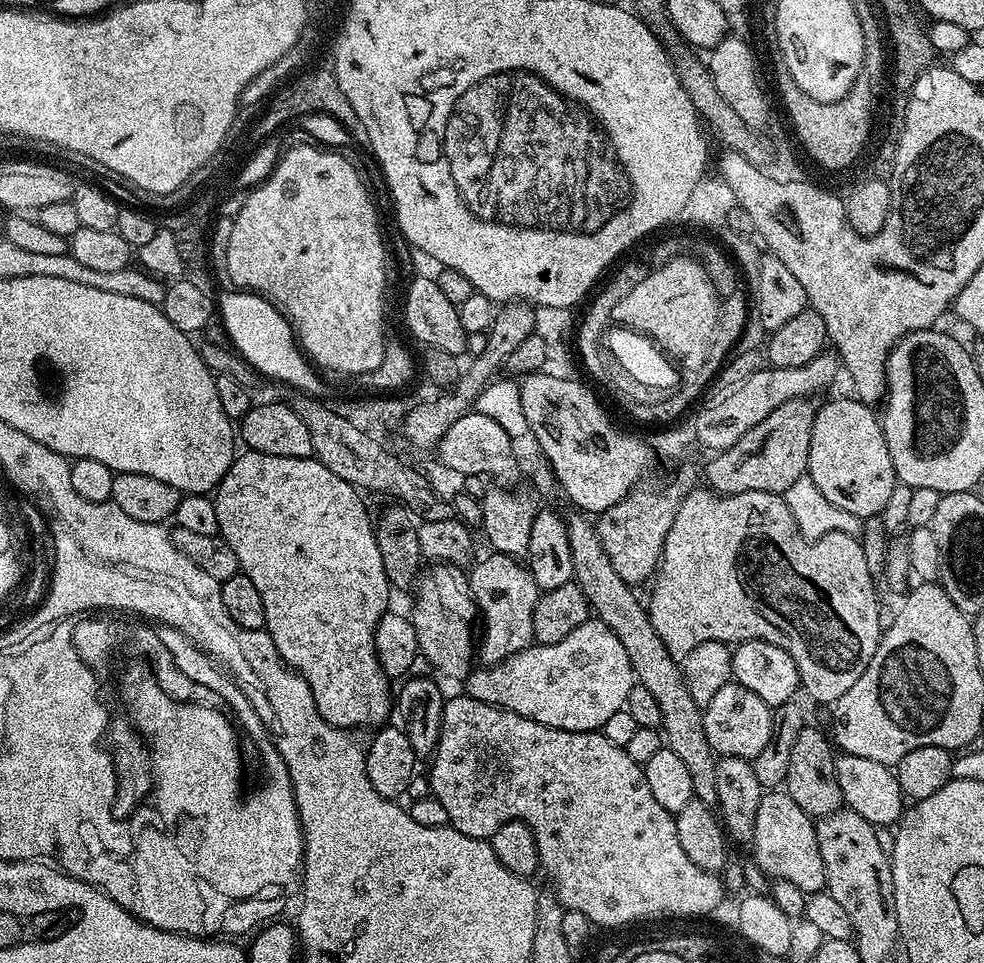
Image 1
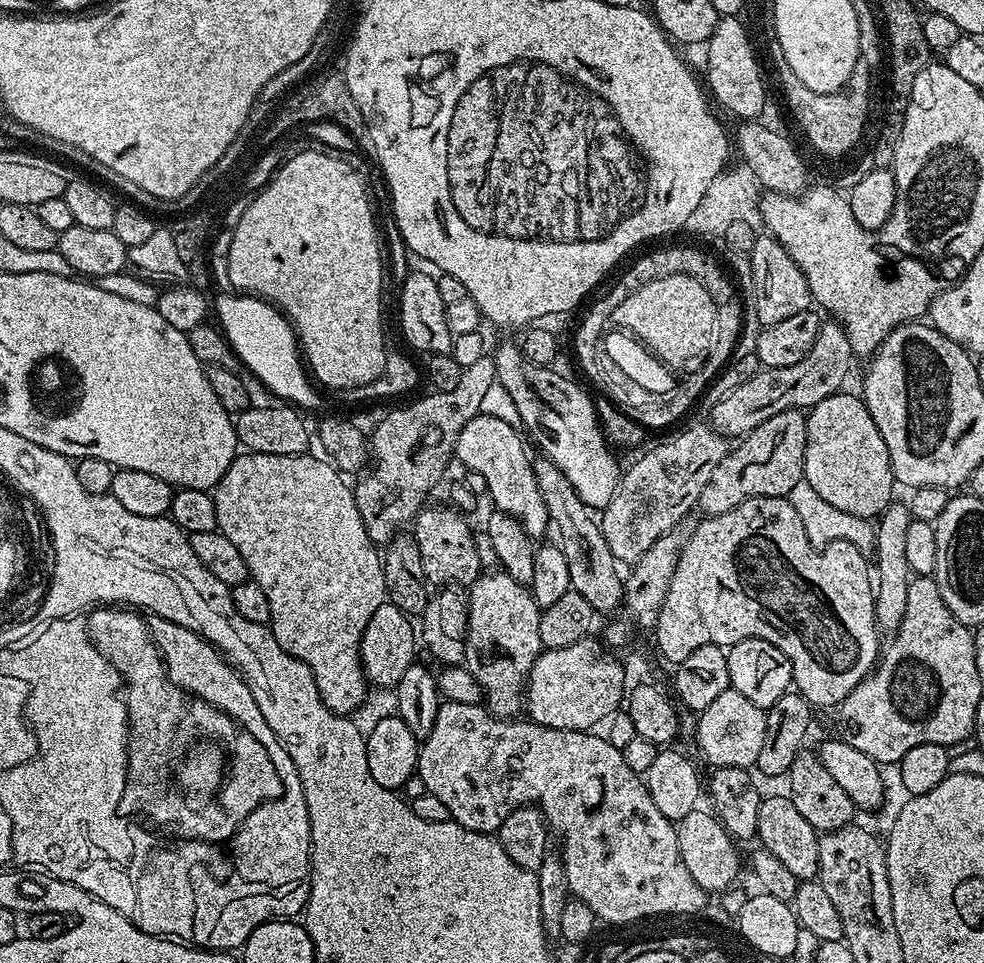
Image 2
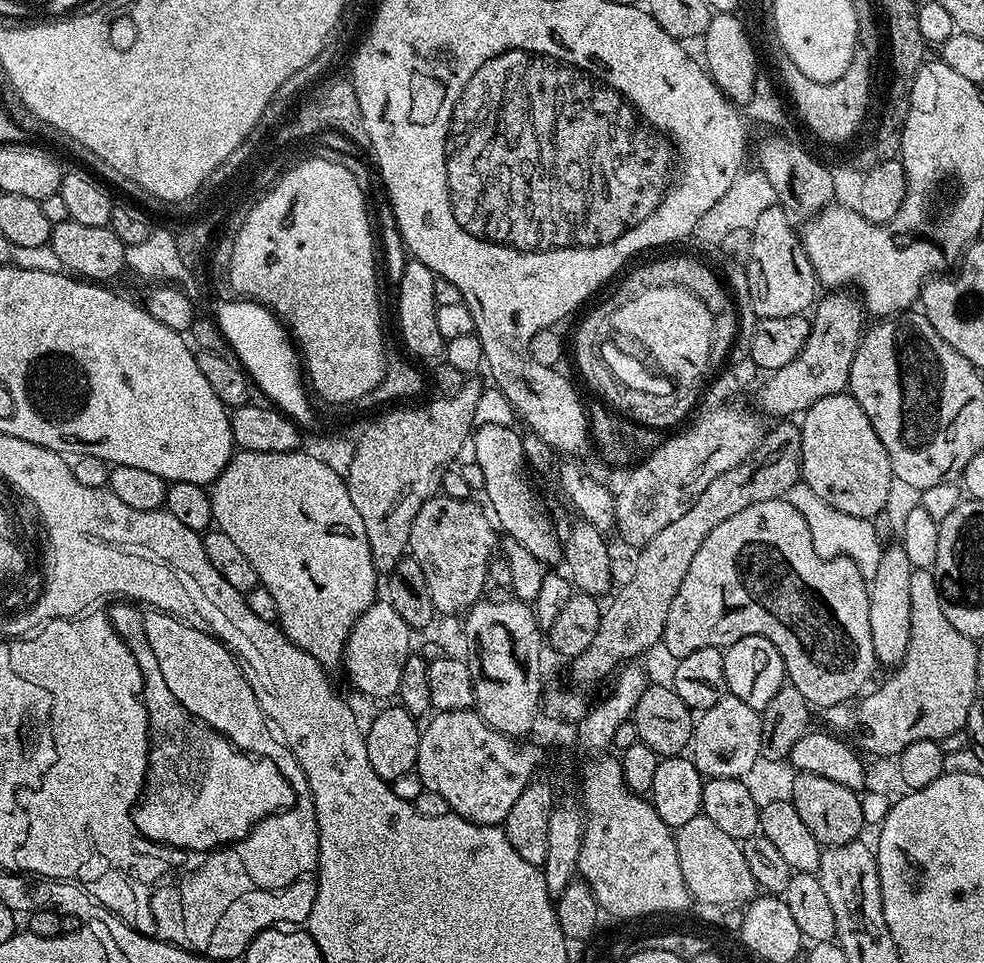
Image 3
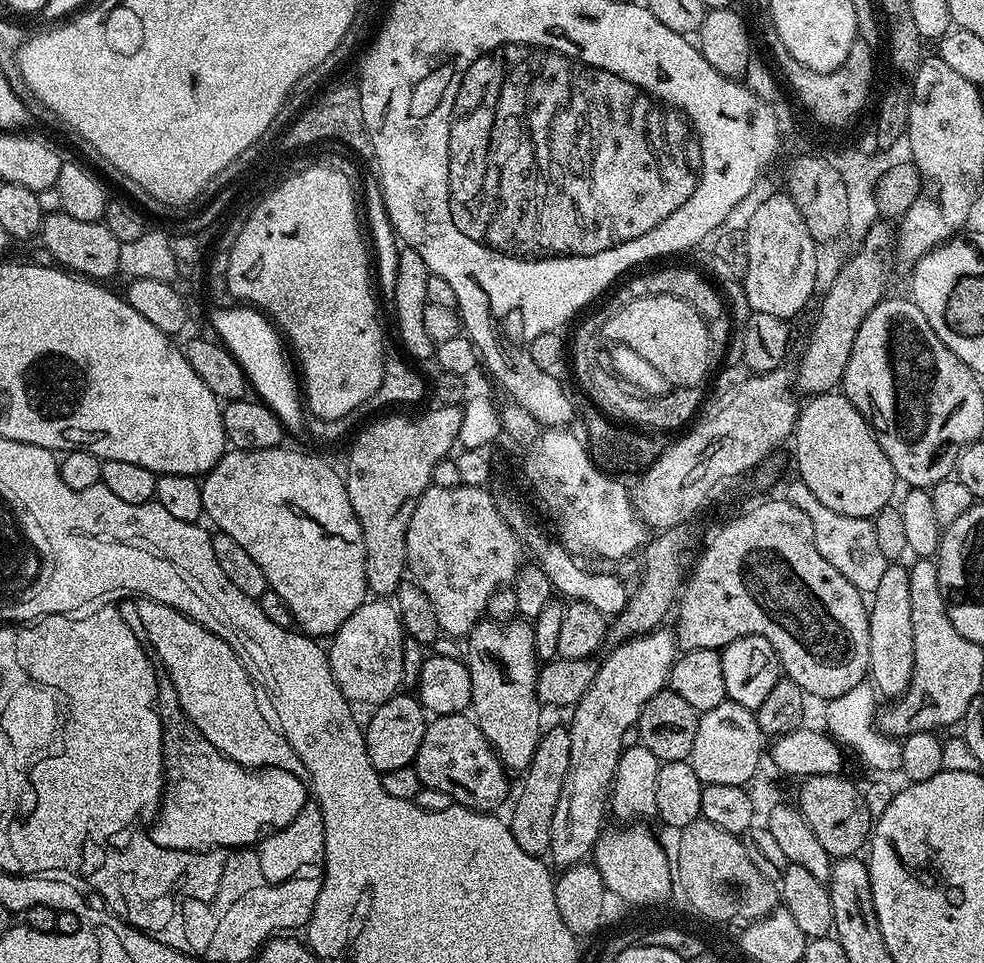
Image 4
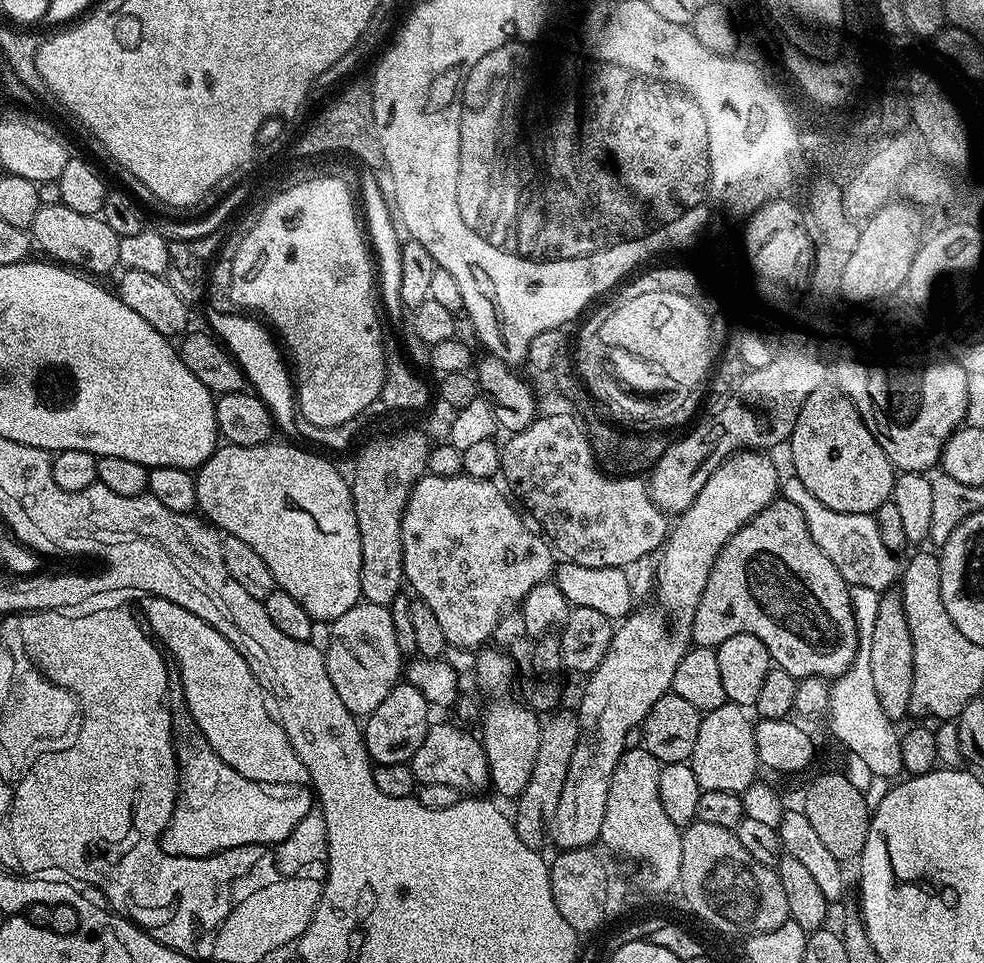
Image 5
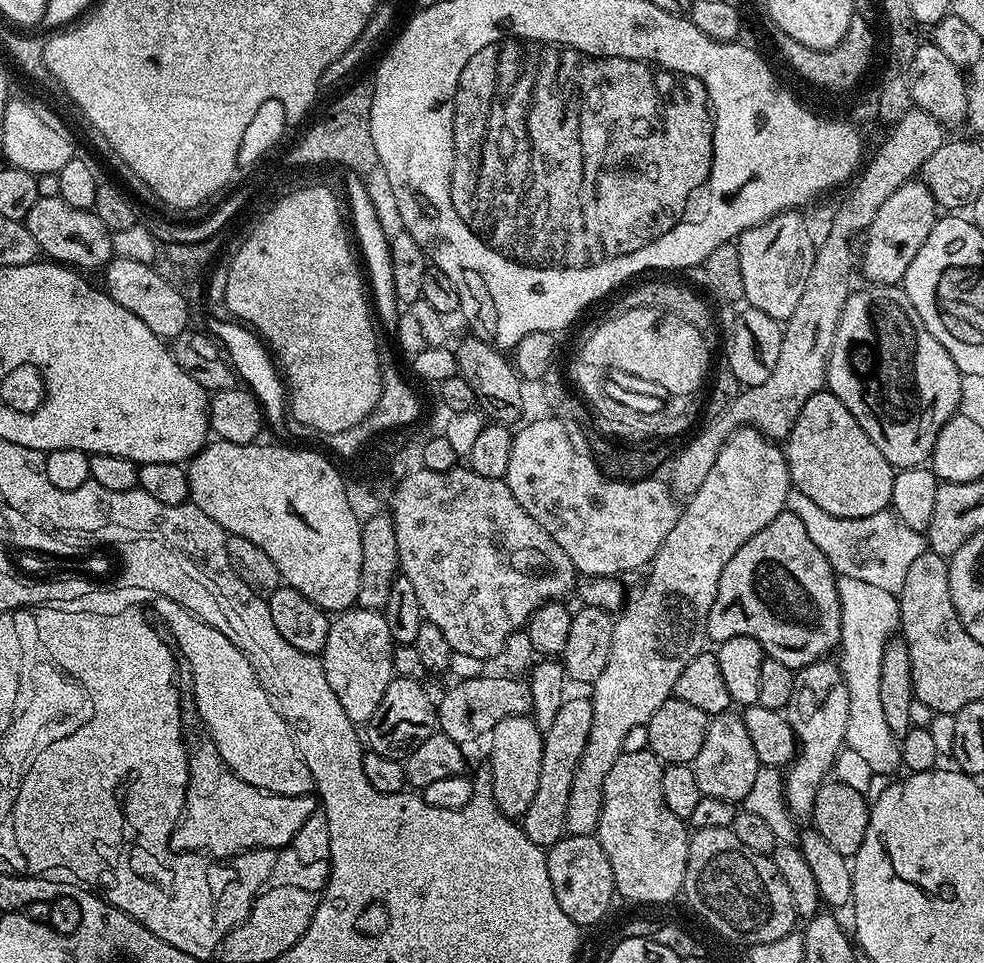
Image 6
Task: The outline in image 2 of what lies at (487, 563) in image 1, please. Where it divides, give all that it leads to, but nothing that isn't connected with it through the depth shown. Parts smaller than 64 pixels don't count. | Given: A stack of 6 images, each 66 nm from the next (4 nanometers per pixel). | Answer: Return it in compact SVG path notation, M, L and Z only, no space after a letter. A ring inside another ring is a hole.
M502 570L485 571L467 589L468 631L465 638L463 667L467 668L482 689L482 700L488 711L501 718L516 718L526 704L528 675L542 651L538 626L541 608L534 602L529 585L520 584Z

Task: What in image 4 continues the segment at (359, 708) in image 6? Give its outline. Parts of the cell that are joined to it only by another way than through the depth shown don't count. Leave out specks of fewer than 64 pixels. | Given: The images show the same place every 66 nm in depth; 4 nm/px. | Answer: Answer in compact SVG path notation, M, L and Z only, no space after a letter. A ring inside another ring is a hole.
M384 598L365 599L364 604L358 606L358 610L354 610L354 614L350 614L350 618L346 618L346 622L342 622L342 626L331 637L332 645L329 643L326 651L330 670L334 674L334 682L338 682L342 694L348 701L356 706L359 704L375 706L384 700L389 700L391 696L397 695L401 691L404 678L405 639L406 633L395 603Z

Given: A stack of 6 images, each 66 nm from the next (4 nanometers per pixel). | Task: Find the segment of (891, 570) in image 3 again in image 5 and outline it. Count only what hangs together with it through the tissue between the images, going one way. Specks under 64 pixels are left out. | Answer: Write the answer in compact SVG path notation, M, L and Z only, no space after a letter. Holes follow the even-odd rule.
M889 590L880 598L878 622L874 624L874 634L868 646L870 650L870 670L874 673L874 690L878 693L878 703L882 706L882 714L893 722L899 722L904 715L909 715L914 690L914 638L910 634L910 622L906 618L904 599L899 591Z

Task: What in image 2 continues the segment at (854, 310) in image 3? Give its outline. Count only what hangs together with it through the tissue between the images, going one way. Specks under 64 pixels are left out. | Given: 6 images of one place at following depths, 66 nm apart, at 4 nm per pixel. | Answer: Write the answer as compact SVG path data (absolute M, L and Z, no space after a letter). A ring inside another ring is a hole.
M831 318L825 319L821 323L814 346L810 346L810 354L806 354L802 362L795 366L764 368L755 372L746 382L742 382L742 386L738 386L738 390L726 394L718 403L711 405L710 426L723 436L743 438L759 424L766 422L766 418L782 414L782 410L810 410L815 404L822 402L822 398L830 398L845 387L844 379L847 378L852 363L852 347L850 338L846 338L844 327Z

